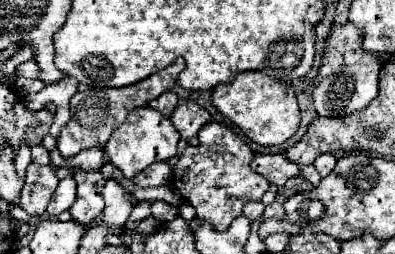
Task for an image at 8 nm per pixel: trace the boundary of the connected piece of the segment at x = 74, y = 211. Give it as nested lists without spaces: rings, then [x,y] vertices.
[[[77,170],[73,172],[73,180],[77,182],[77,200],[69,208],[69,212],[73,220],[83,226],[91,222],[105,208],[103,196],[101,196],[105,178],[101,176],[99,170],[89,170],[89,172]]]

